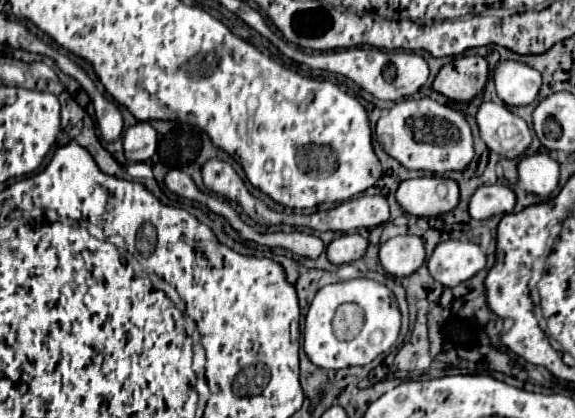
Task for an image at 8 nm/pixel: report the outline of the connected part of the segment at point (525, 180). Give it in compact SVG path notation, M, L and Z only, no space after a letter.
M548 153L526 155L518 163L518 181L528 193L548 197L558 187L558 179L558 163Z

